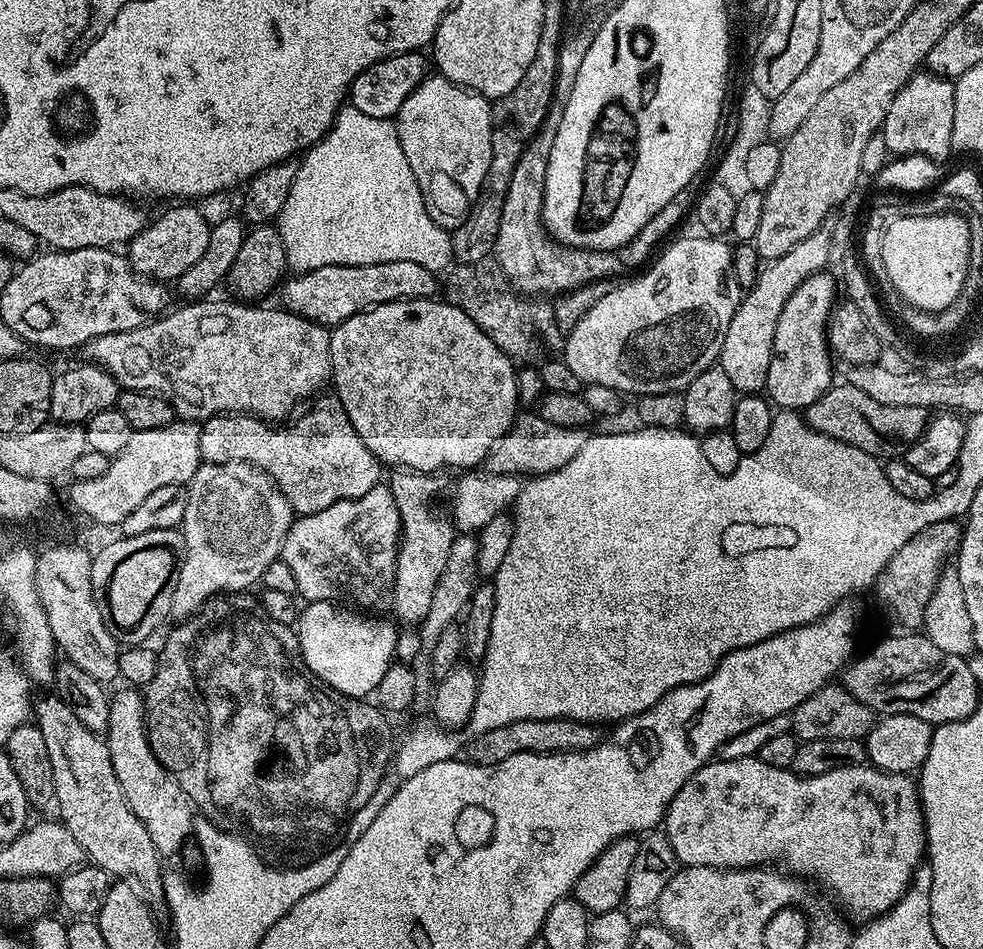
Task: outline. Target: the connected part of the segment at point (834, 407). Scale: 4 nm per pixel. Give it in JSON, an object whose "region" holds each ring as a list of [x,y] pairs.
{"region":[[[836,382],[807,408],[806,419],[814,430],[850,446],[858,446],[858,450],[866,450],[866,454],[877,458],[900,458],[920,439],[928,426],[930,412],[918,406],[885,406],[870,398],[870,394],[858,390],[858,386]]]}

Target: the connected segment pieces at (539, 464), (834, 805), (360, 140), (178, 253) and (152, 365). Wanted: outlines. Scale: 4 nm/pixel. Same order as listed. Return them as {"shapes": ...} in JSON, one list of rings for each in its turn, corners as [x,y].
{"shapes":[[[[538,414],[532,416],[517,415],[515,422],[494,442],[494,446],[488,451],[486,461],[487,471],[494,474],[508,474],[521,478],[533,476],[548,476],[557,472],[582,446],[586,446],[589,433],[584,428],[567,428],[566,426],[554,426],[554,422],[546,422]]],[[[759,755],[738,758],[737,760],[713,759],[701,766],[694,775],[678,790],[678,794],[668,803],[668,813],[662,821],[662,831],[668,835],[670,846],[677,861],[684,866],[710,866],[711,868],[755,868],[757,866],[779,866],[785,873],[805,881],[817,880],[842,907],[849,917],[867,922],[890,909],[902,898],[912,881],[917,868],[921,867],[926,856],[926,837],[924,834],[924,808],[920,805],[920,789],[911,775],[902,772],[884,772],[871,764],[842,766],[826,770],[826,774],[800,776],[791,768],[766,766]]],[[[351,106],[341,107],[340,111],[336,113],[336,120],[333,122],[331,130],[318,143],[313,144],[307,152],[303,153],[302,159],[296,164],[294,186],[290,186],[290,194],[286,194],[286,206],[282,206],[280,211],[278,227],[282,246],[286,250],[288,267],[296,274],[318,270],[327,264],[377,264],[391,260],[418,262],[418,266],[426,266],[426,270],[440,274],[443,273],[442,270],[447,264],[453,263],[450,235],[445,229],[437,226],[434,218],[430,218],[430,214],[426,214],[426,206],[422,202],[422,190],[418,190],[414,170],[410,170],[410,162],[406,162],[406,154],[402,154],[395,123],[392,120],[370,118],[370,114],[362,114],[362,110]]],[[[177,203],[177,208],[168,208],[160,217],[144,225],[144,229],[129,240],[126,255],[132,269],[145,278],[157,282],[179,281],[180,276],[202,258],[206,245],[210,242],[212,224],[191,203]]],[[[216,298],[194,300],[185,303],[185,308],[174,309],[175,307],[173,307],[167,314],[138,326],[134,330],[102,334],[90,341],[89,344],[83,345],[83,359],[105,368],[115,378],[121,389],[129,392],[155,392],[163,396],[164,399],[172,403],[172,409],[176,411],[177,417],[184,422],[203,422],[211,416],[223,416],[225,414],[247,414],[249,416],[259,416],[260,419],[269,422],[280,422],[293,415],[292,407],[299,400],[306,399],[305,401],[307,401],[309,398],[323,393],[329,387],[332,378],[332,359],[330,358],[330,332],[325,325],[315,324],[313,320],[296,316],[280,306],[275,306],[276,308],[260,308],[264,306],[249,306],[247,303],[237,302],[235,299],[232,299],[233,301],[212,299]]]]}

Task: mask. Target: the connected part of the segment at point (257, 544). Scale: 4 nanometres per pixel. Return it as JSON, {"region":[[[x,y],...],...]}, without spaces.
{"region":[[[246,462],[201,463],[192,483],[187,485],[187,490],[188,501],[182,525],[186,554],[168,611],[169,617],[176,622],[183,622],[196,615],[209,601],[221,594],[240,594],[243,593],[243,588],[248,588],[251,584],[259,585],[263,572],[278,559],[280,547],[294,519],[286,494],[282,494],[282,490],[261,468],[255,468]]]}

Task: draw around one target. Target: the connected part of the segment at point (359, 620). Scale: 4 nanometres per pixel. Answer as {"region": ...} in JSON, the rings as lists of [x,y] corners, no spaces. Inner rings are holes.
{"region":[[[313,600],[303,605],[298,616],[298,652],[322,685],[357,698],[375,693],[382,674],[394,663],[398,628],[391,619],[375,620],[372,616],[375,615],[361,614],[330,600]]]}

